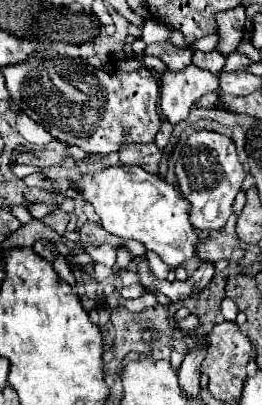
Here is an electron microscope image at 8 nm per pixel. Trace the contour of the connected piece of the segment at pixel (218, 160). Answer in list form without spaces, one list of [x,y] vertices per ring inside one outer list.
[[[213,131],[193,132],[181,150],[181,156],[175,164],[175,174],[183,198],[191,204],[189,222],[193,224],[193,228],[221,230],[233,212],[233,200],[245,180],[245,168],[231,138]]]

